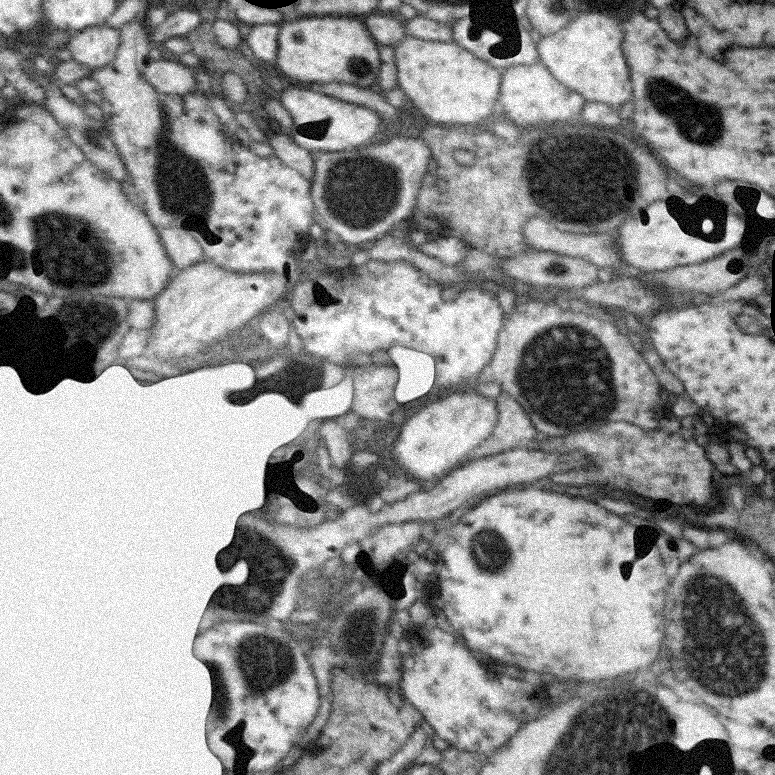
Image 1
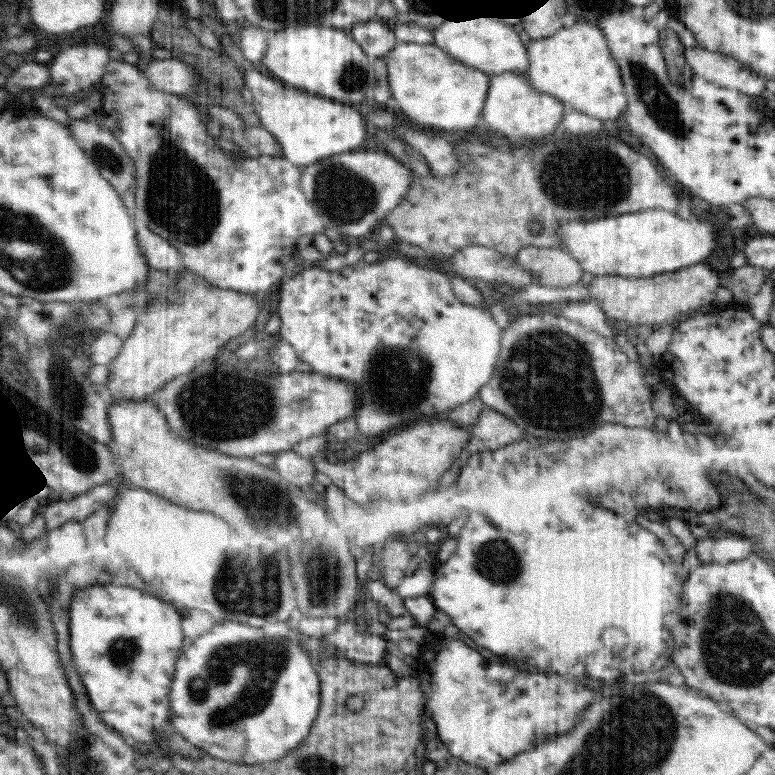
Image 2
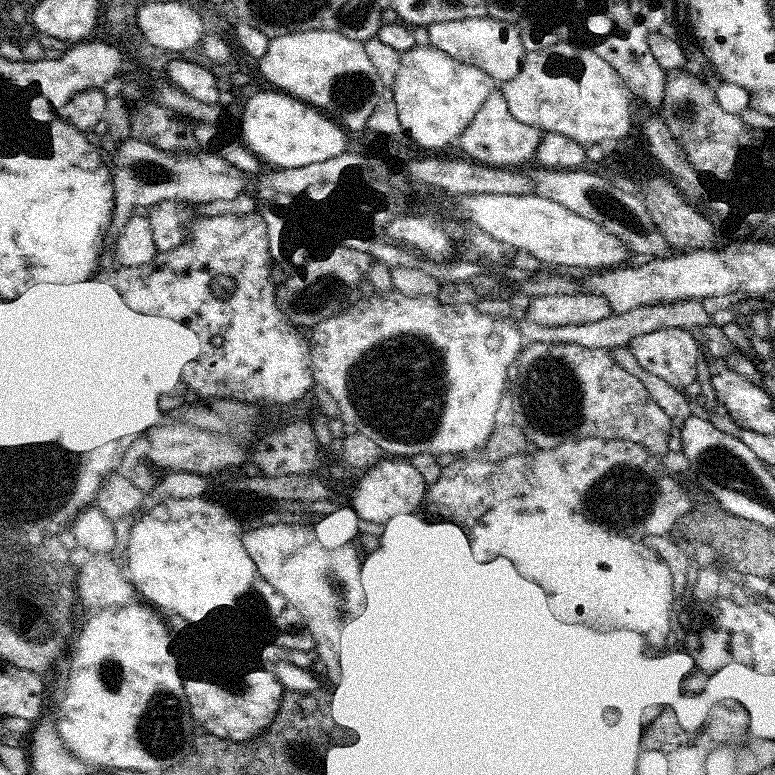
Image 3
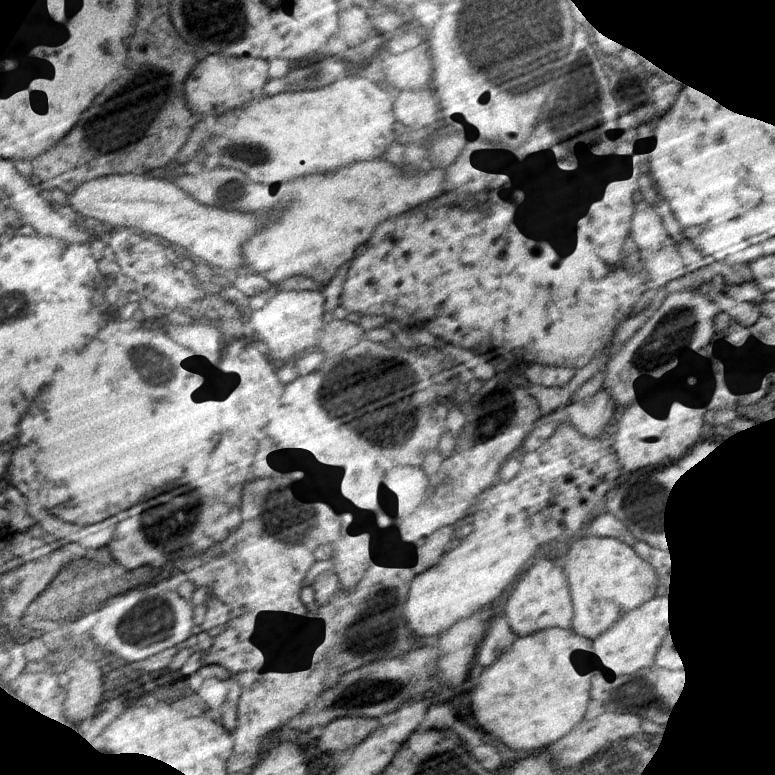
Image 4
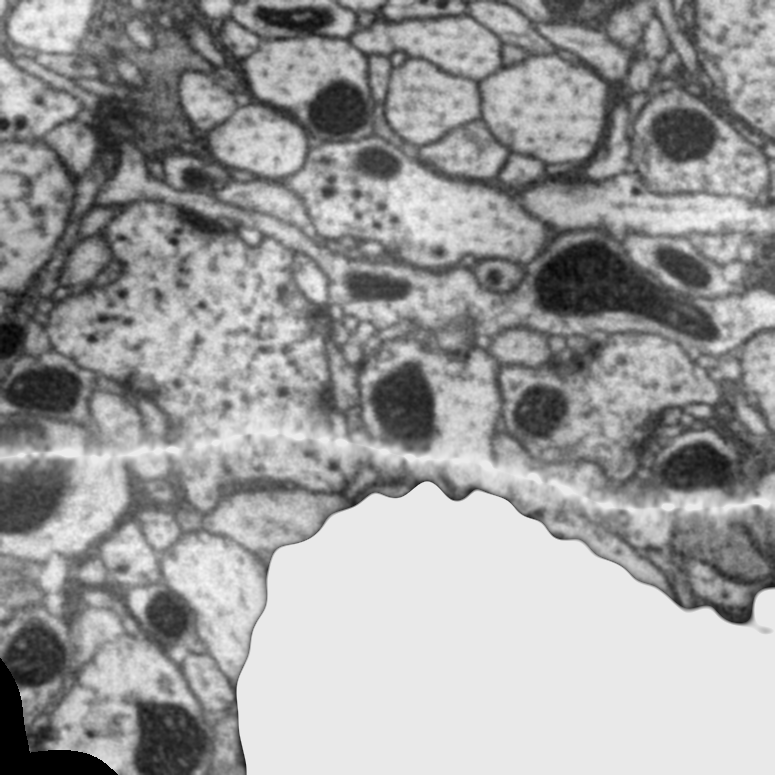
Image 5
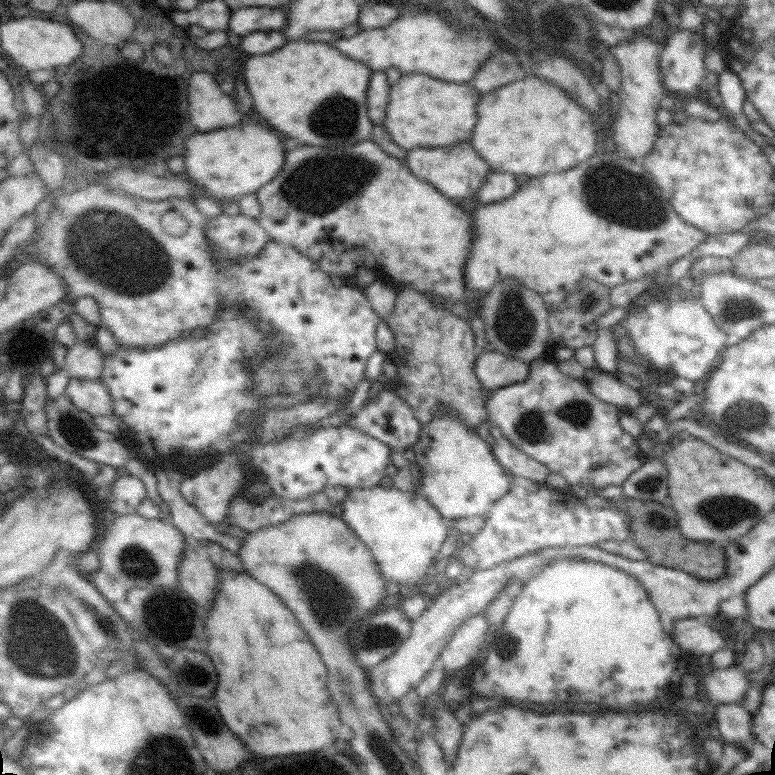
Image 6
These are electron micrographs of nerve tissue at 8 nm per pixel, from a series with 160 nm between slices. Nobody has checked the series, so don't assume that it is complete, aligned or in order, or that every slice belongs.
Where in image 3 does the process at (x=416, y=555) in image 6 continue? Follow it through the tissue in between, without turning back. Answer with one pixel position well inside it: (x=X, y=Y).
(x=391, y=491)

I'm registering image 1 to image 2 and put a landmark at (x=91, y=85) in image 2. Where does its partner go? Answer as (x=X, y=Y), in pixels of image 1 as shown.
(x=98, y=84)

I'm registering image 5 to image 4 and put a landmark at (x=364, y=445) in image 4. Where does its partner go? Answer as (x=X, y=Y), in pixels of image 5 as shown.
(x=443, y=377)

